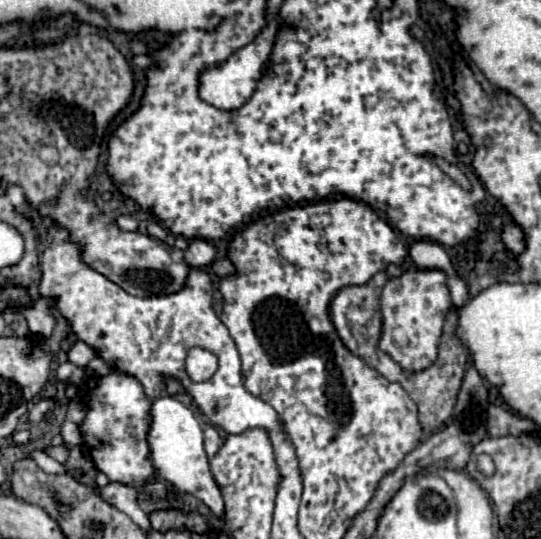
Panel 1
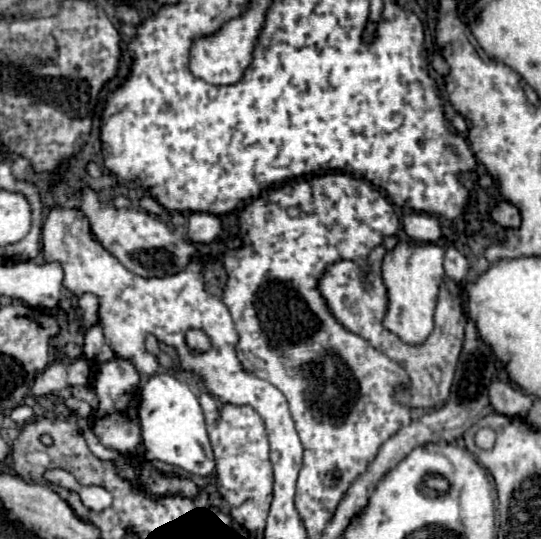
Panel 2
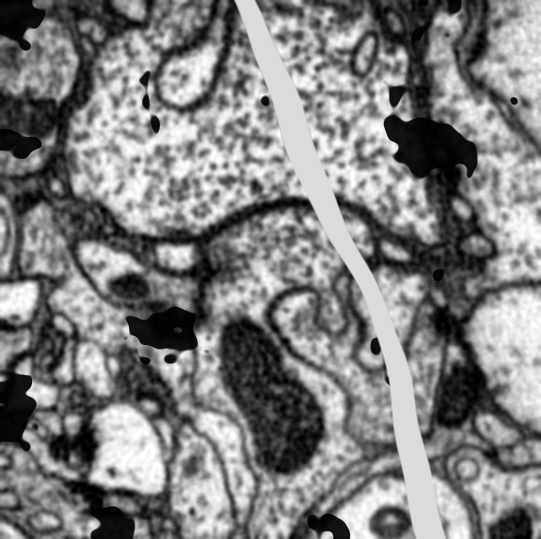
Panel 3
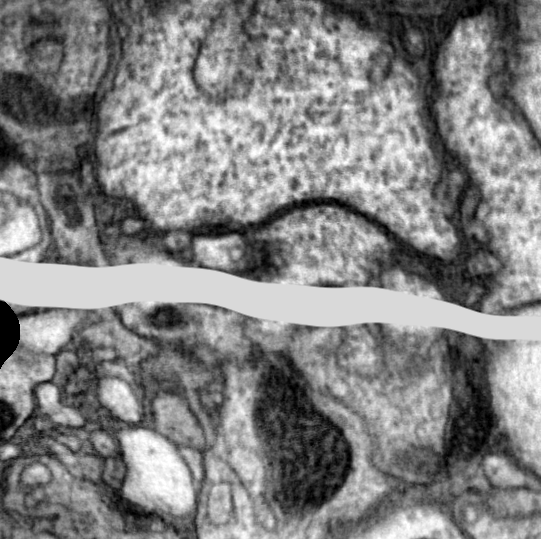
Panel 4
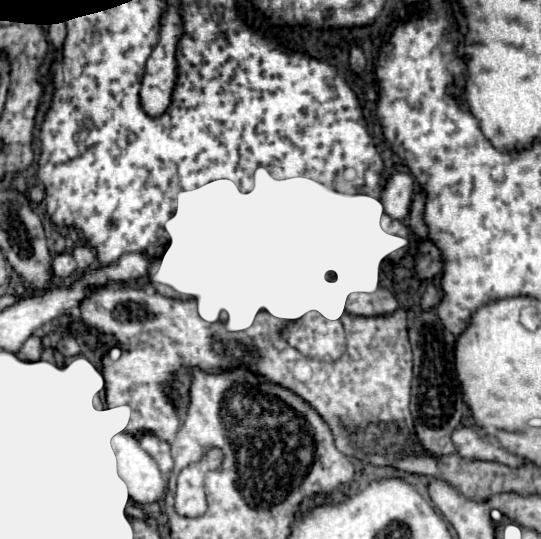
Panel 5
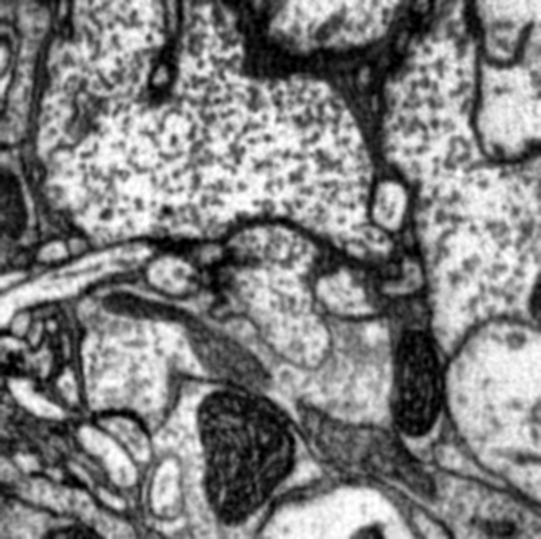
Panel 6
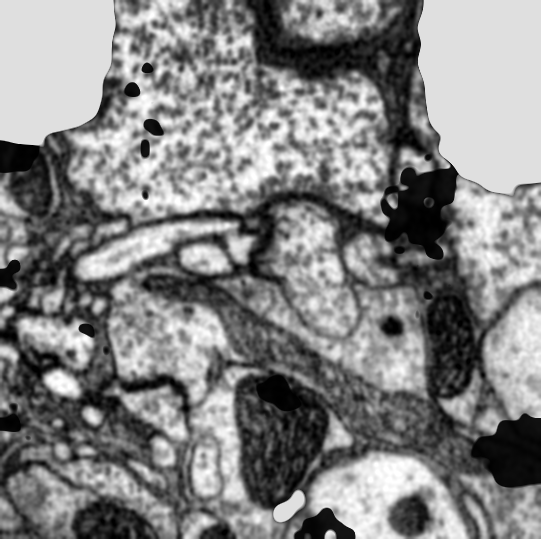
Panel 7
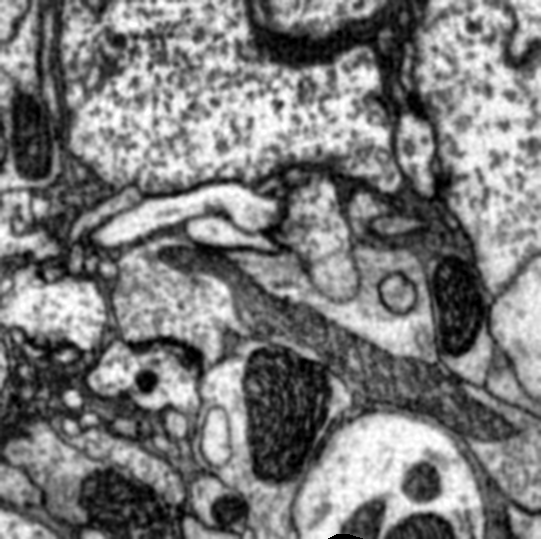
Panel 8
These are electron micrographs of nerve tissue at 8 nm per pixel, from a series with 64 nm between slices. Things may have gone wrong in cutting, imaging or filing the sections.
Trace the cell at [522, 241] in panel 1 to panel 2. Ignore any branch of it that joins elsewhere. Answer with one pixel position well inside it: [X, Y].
[504, 214]

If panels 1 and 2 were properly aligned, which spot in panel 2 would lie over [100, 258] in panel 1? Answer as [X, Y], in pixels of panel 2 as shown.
[99, 235]

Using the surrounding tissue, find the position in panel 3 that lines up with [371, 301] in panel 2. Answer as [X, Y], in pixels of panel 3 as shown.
[336, 334]

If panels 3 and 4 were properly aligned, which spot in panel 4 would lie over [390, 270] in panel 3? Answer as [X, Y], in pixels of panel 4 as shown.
[407, 281]

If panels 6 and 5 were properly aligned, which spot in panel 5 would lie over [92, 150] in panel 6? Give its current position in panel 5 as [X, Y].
[93, 160]

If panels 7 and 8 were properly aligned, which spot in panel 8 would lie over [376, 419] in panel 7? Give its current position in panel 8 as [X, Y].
[384, 386]

